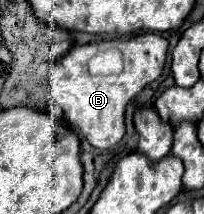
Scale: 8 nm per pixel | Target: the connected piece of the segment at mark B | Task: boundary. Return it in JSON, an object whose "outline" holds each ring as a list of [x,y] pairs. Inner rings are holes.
{"outline":[[[144,33],[126,41],[96,41],[90,45],[74,45],[50,71],[48,87],[50,101],[54,101],[66,115],[72,129],[88,139],[96,149],[114,147],[126,133],[124,109],[148,83],[160,77],[168,53],[168,41],[156,33]],[[118,49],[122,55],[122,71],[118,75],[90,75],[88,61],[104,51]]]}

